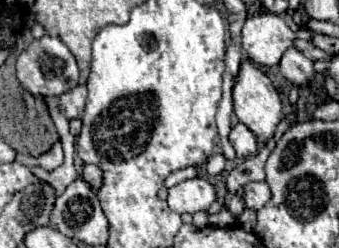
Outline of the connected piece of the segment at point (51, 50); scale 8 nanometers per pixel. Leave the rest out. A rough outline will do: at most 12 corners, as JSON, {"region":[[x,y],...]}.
{"region":[[48,34],[18,54],[16,76],[34,96],[78,86],[76,58]]}

